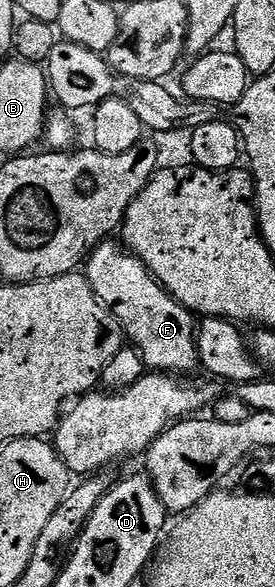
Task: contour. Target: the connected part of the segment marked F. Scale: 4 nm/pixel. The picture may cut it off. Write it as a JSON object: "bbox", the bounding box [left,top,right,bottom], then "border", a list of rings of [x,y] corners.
{"bbox":[86,240,201,376],"border":[[[116,240],[101,242],[86,259],[86,277],[97,300],[118,320],[125,339],[140,351],[149,371],[192,376],[201,369],[196,347],[197,319],[165,292],[142,260],[127,253],[119,241],[112,241]]]}

